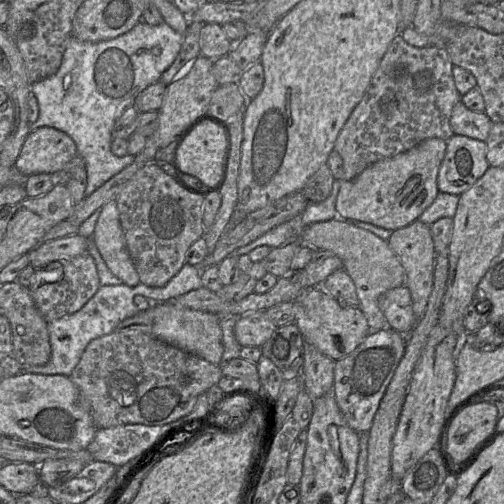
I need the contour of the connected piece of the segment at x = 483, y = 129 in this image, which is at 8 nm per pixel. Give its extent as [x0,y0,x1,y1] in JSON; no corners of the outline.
[451,101,492,141]

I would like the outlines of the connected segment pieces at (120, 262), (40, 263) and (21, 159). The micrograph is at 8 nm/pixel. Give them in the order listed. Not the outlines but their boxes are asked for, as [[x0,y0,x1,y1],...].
[[92,199,140,287],[29,233,88,268],[14,126,76,177]]

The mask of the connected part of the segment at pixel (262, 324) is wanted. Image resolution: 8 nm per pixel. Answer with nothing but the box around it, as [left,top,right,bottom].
[234,311,276,347]

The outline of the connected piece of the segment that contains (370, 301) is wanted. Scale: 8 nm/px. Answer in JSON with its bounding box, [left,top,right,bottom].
[300,219,406,330]

